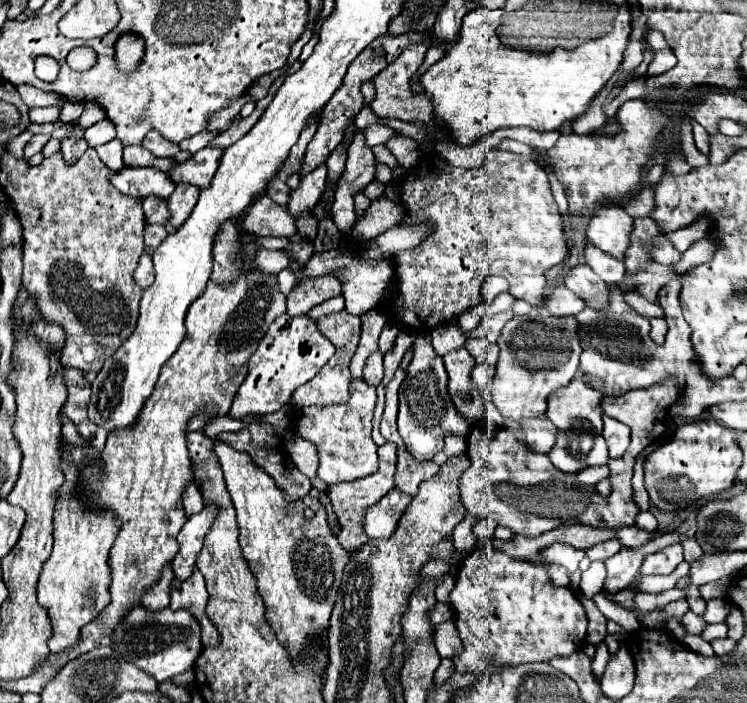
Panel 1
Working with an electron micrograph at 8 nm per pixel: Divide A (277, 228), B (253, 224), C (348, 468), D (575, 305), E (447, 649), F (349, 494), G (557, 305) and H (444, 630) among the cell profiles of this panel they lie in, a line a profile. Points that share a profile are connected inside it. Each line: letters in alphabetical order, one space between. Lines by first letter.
A B
C
D G
E H
F

